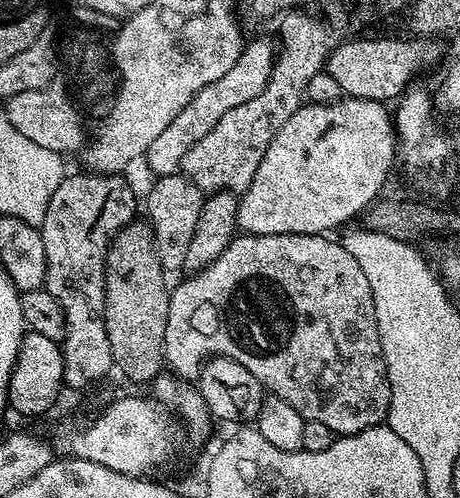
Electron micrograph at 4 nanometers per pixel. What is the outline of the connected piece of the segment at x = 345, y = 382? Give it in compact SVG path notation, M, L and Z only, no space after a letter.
M327 234L236 235L217 262L170 289L163 347L166 367L191 382L198 377L204 358L228 356L241 362L272 397L289 402L304 420L329 426L336 437L380 427L389 414L391 383L373 310L373 290L357 258L338 239L331 239L335 238Z

